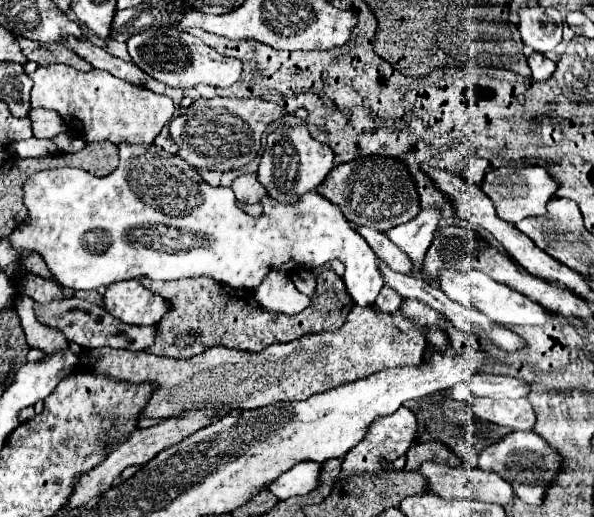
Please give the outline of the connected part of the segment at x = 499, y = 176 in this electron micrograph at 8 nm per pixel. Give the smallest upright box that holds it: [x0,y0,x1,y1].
[480,165,558,223]

